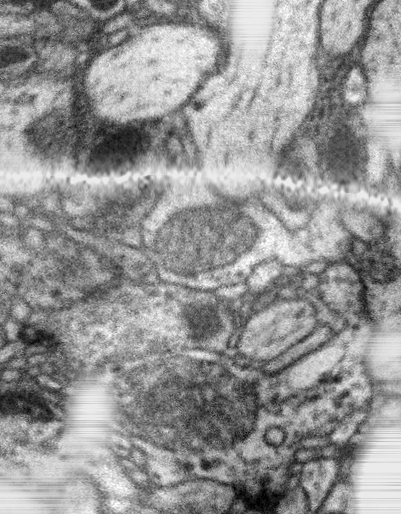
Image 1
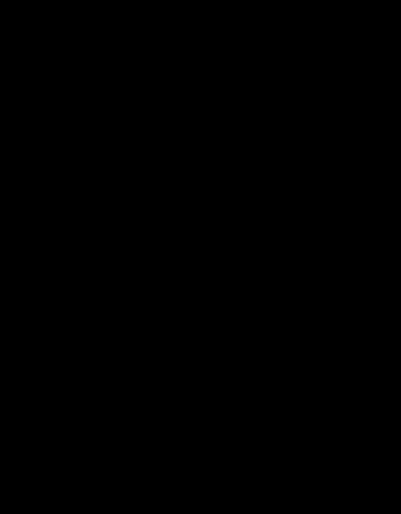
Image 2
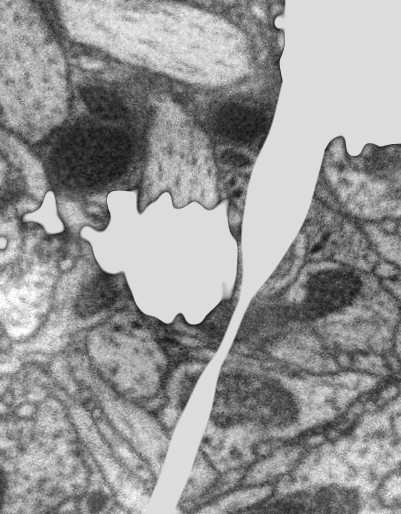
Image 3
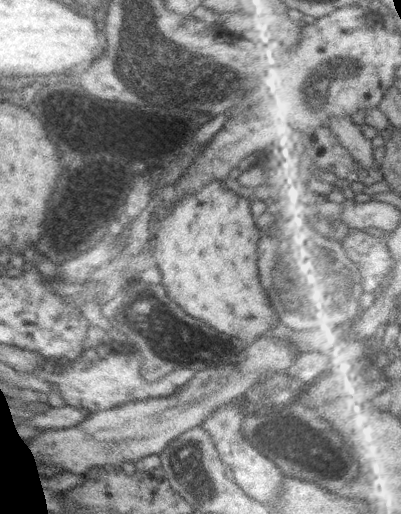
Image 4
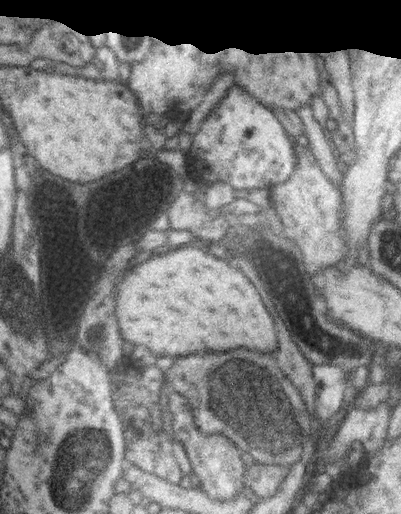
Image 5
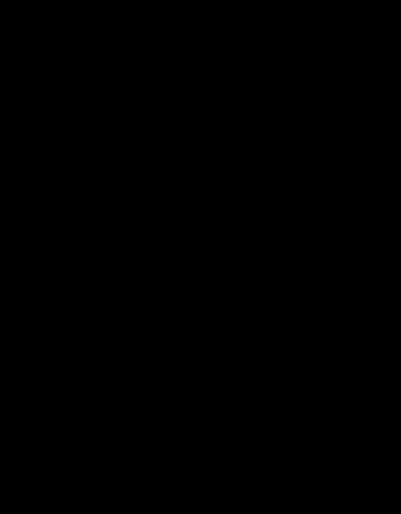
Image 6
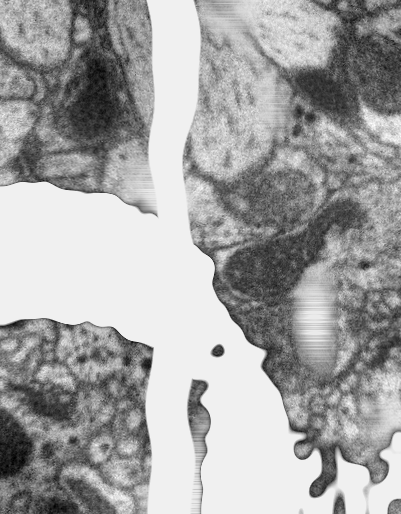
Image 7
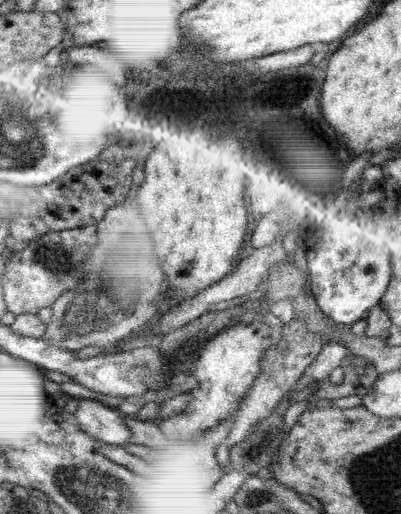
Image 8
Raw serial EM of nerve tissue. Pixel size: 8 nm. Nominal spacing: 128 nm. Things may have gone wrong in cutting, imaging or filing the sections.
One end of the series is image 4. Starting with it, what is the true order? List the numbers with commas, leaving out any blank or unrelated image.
4, 5, 8, 3, 7, 1

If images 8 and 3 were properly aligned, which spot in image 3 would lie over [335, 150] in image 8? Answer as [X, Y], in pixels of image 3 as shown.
[53, 157]

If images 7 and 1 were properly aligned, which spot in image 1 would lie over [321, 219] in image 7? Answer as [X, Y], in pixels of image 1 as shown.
[134, 277]

